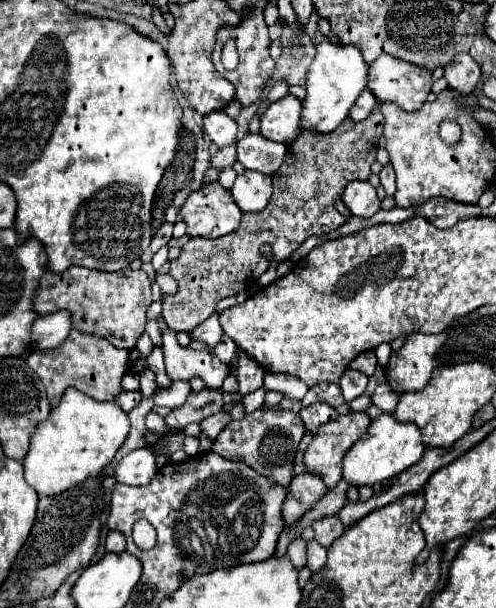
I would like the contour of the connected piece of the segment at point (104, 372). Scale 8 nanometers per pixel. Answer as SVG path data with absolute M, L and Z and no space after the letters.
M73 329L69 333L69 337L65 339L65 343L61 347L49 349L49 351L33 349L27 355L25 361L43 381L43 385L47 389L47 399L49 399L51 409L55 409L59 405L63 393L69 387L83 389L83 393L87 393L95 401L103 401L103 403L105 401L115 401L117 395L123 391L121 389L121 379L131 369L129 351L113 347L107 339L99 339L95 335L85 335L77 329Z

